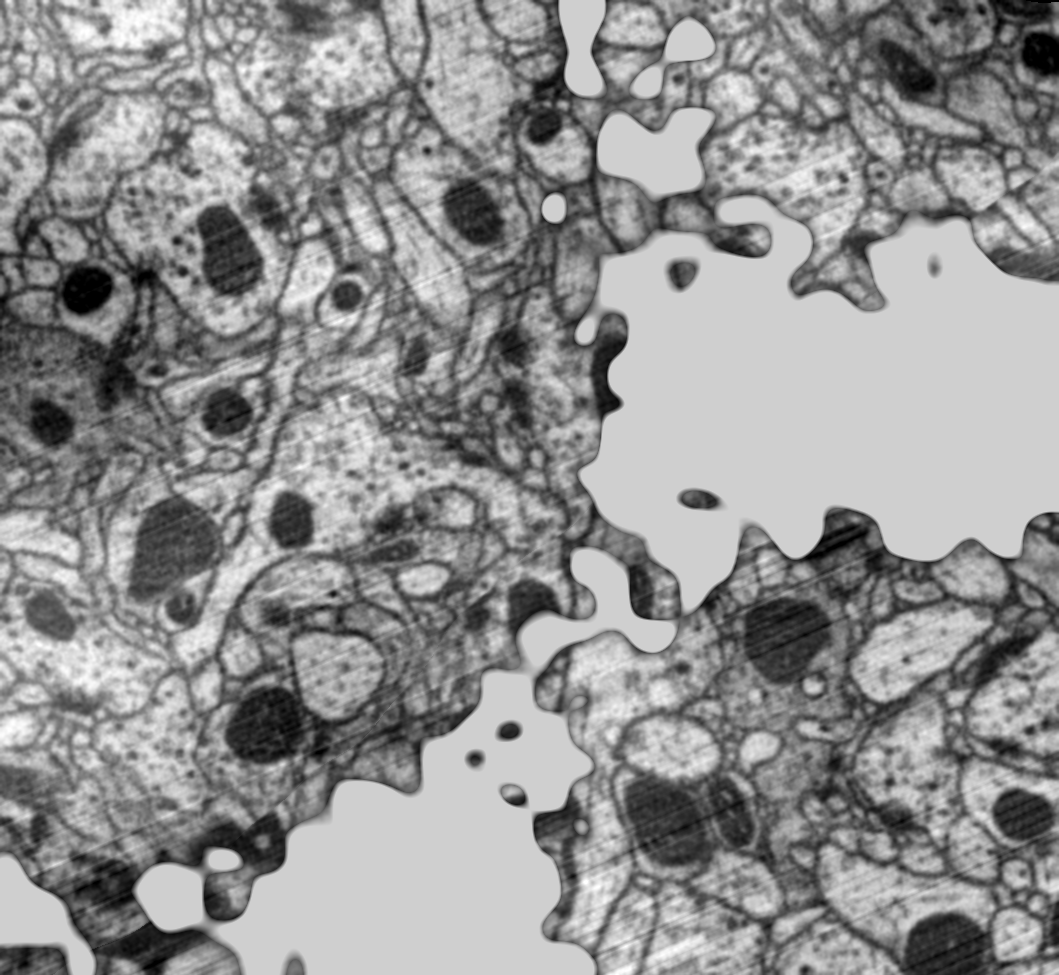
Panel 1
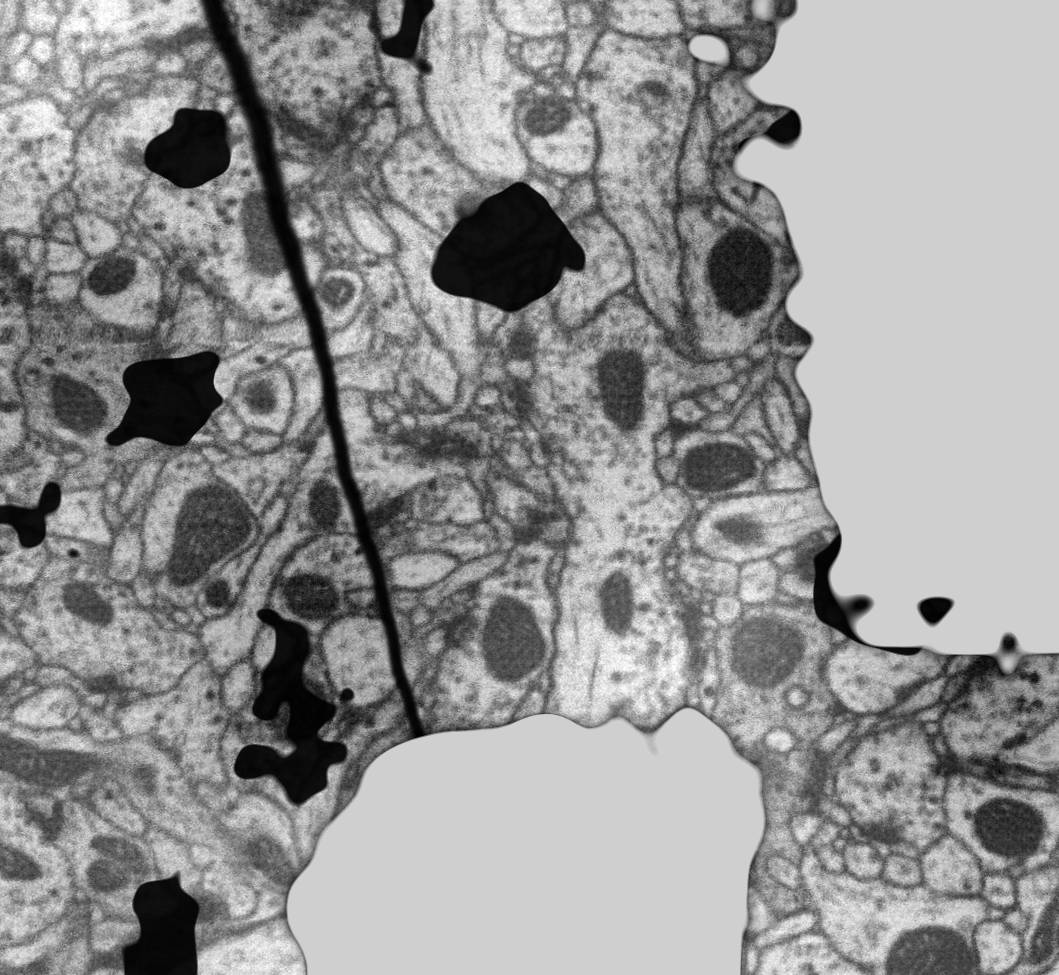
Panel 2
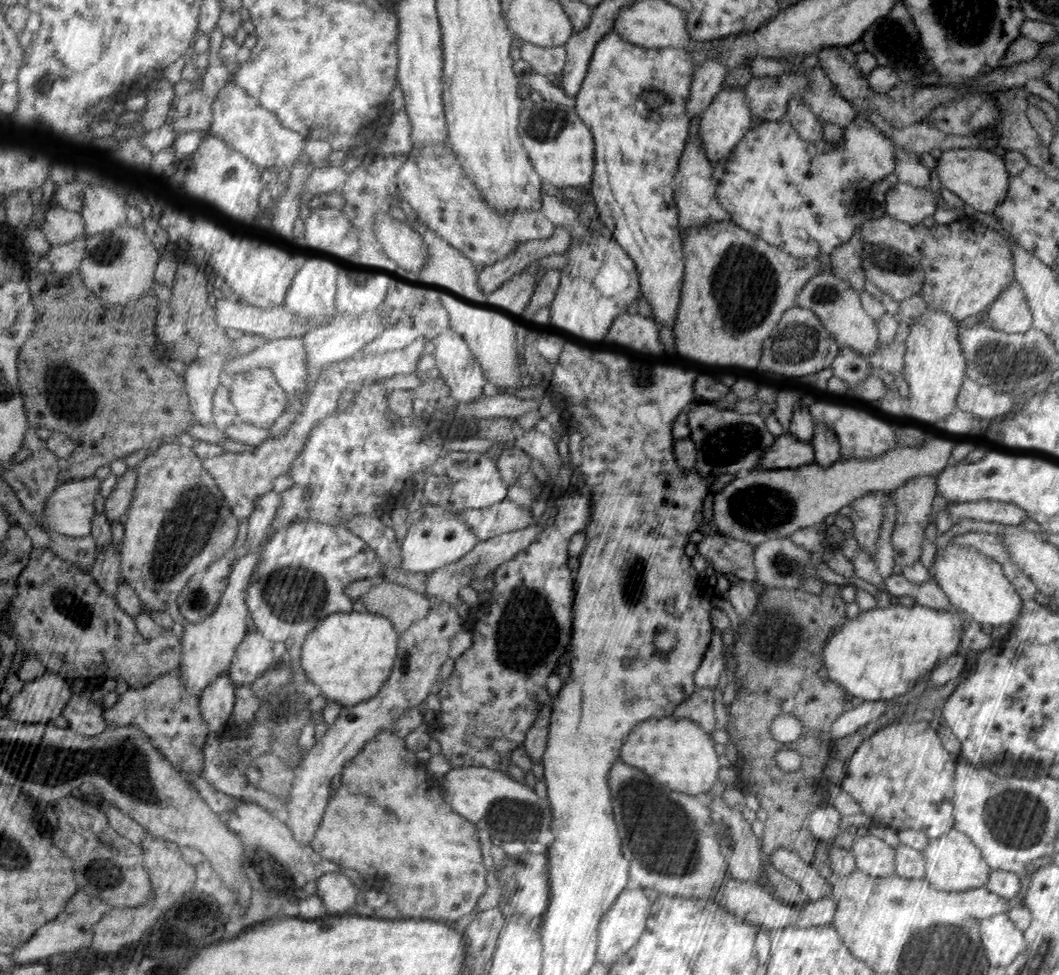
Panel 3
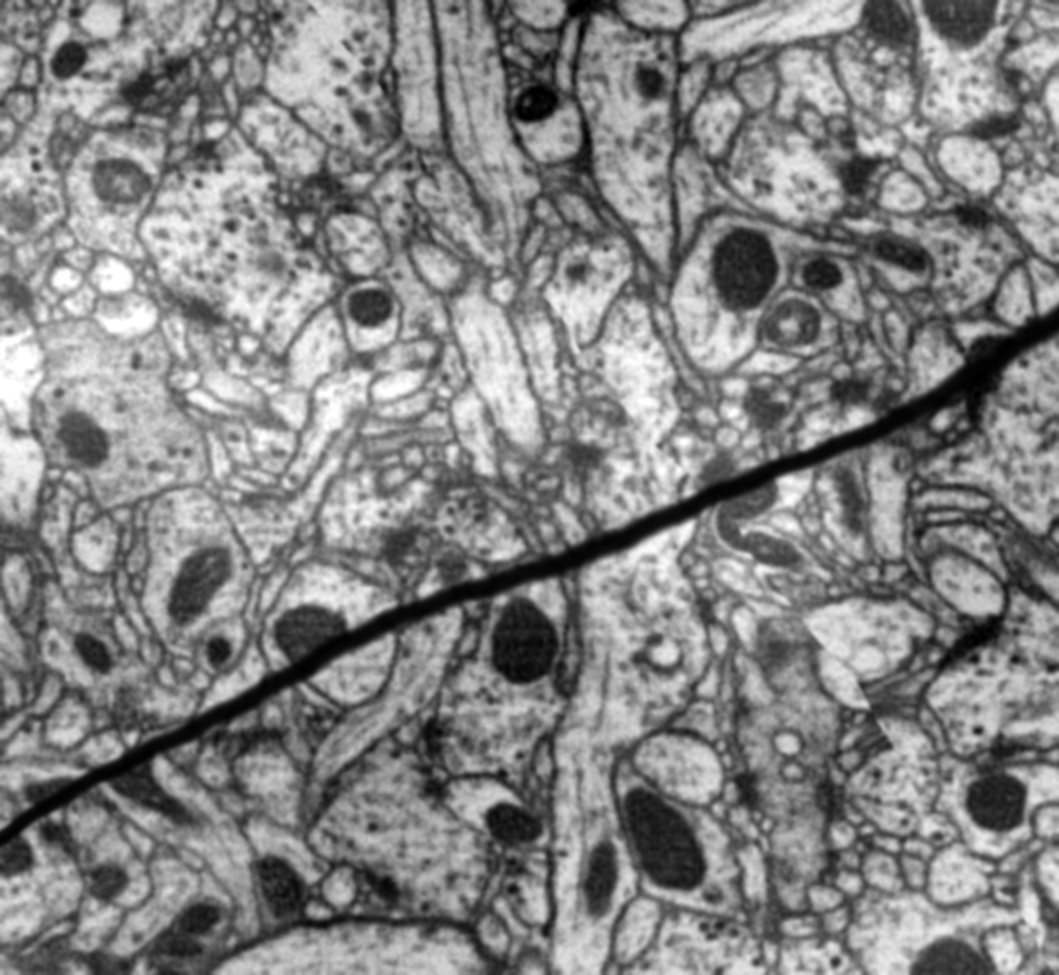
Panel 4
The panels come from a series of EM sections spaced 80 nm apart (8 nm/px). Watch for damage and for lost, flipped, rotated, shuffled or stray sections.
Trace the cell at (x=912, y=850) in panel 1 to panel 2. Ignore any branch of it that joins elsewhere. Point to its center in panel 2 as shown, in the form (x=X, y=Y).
(x=903, y=871)

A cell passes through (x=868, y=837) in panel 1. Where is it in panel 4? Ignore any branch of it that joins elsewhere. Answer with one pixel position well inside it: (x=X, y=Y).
(x=881, y=871)

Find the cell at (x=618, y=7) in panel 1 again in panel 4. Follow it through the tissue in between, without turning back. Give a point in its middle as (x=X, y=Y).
(x=656, y=8)

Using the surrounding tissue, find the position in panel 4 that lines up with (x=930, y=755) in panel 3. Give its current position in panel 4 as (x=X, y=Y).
(x=911, y=739)

